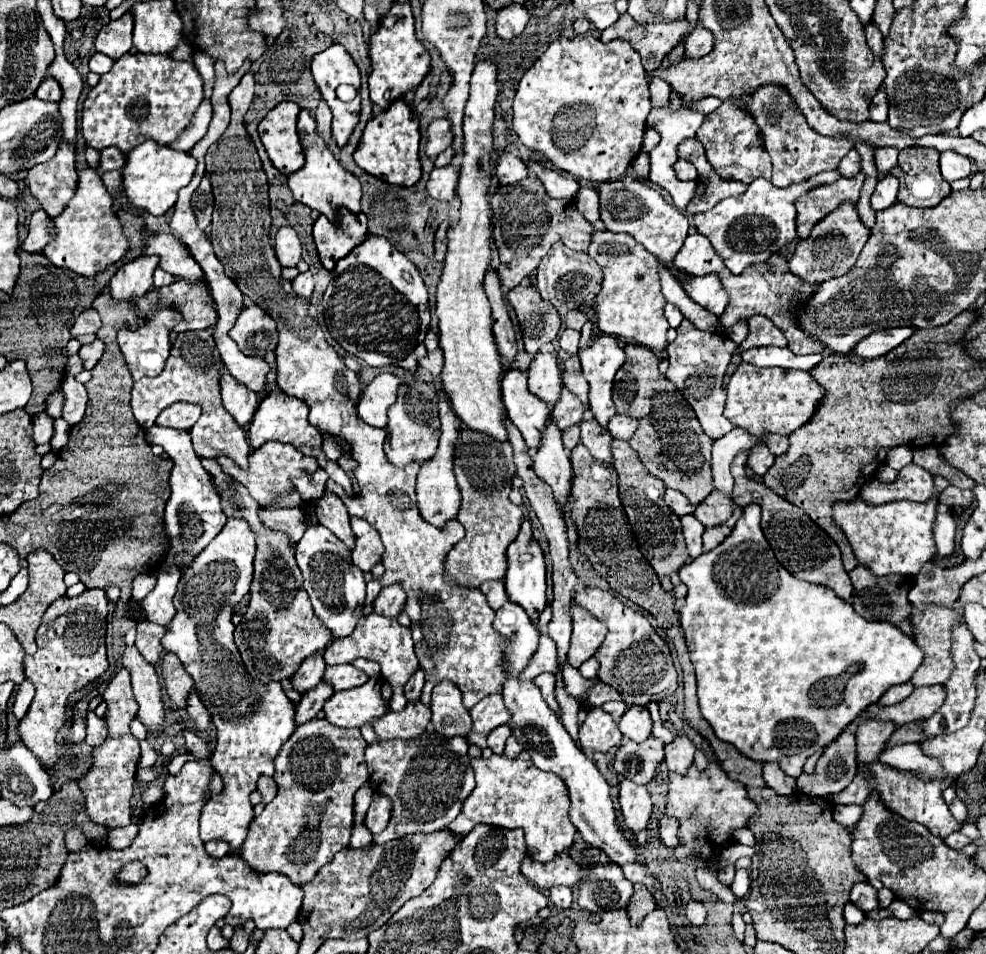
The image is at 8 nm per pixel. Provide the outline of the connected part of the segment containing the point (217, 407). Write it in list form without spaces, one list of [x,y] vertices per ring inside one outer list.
[[[186,331],[176,335],[170,357],[166,363],[166,369],[158,377],[142,377],[134,383],[132,389],[132,412],[138,424],[148,429],[155,424],[158,415],[166,407],[175,402],[186,401],[196,403],[202,407],[202,421],[198,421],[192,429],[192,443],[198,457],[218,457],[220,453],[226,453],[230,459],[236,461],[236,465],[246,467],[250,445],[246,439],[244,427],[240,427],[230,413],[222,407],[220,401],[220,369],[222,359],[214,345],[212,333],[206,331]]]

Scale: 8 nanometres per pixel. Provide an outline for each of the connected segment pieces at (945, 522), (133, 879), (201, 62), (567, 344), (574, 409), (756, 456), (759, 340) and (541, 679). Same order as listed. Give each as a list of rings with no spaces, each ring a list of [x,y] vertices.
[[[938,503],[934,519],[934,541],[938,557],[950,557],[954,553],[954,537],[956,537],[956,523],[948,507]]]
[[[128,863],[122,869],[118,869],[116,879],[120,879],[120,883],[130,885],[130,883],[138,883],[146,877],[146,867],[142,863]]]
[[[196,51],[194,53],[194,65],[196,65],[196,69],[198,69],[198,73],[202,75],[202,81],[204,81],[204,97],[210,97],[212,85],[214,85],[214,61],[206,53]]]
[[[564,329],[562,335],[560,335],[560,347],[564,351],[568,351],[570,355],[574,355],[578,351],[578,339],[580,339],[580,331],[574,331],[574,329]]]
[[[564,387],[560,401],[554,405],[554,421],[560,431],[566,431],[572,425],[580,425],[584,411],[586,409],[582,407],[582,403],[574,395],[570,395],[570,391]]]
[[[758,443],[758,445],[754,445],[754,449],[750,449],[748,467],[756,475],[764,475],[772,465],[774,465],[774,453],[770,453],[770,449],[766,449],[766,445]]]
[[[754,315],[748,319],[750,323],[750,335],[746,341],[738,347],[740,351],[746,351],[750,347],[760,347],[760,345],[776,345],[776,347],[786,347],[786,337],[784,333],[768,319],[762,315]]]
[[[542,673],[536,679],[536,685],[540,687],[542,695],[546,697],[546,703],[552,707],[554,712],[560,717],[560,708],[555,698],[556,677],[552,673]]]

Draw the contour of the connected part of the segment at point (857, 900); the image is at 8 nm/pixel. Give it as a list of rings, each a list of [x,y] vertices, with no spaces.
[[[864,881],[864,883],[856,883],[856,885],[852,887],[850,901],[852,901],[854,905],[858,905],[858,907],[860,907],[864,913],[878,909],[876,889],[874,889],[874,887],[870,887],[866,881]]]

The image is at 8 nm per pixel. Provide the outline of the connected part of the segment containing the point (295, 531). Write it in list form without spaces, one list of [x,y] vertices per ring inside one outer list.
[[[302,503],[296,509],[276,509],[276,511],[262,509],[260,511],[260,521],[264,525],[268,525],[270,529],[274,529],[274,531],[286,533],[292,545],[296,545],[300,541],[300,537],[304,535],[304,531],[310,525],[316,525],[318,523],[316,511],[312,509],[310,503],[308,505]]]

